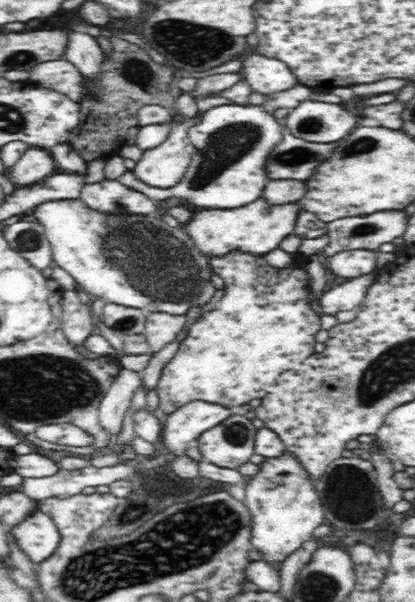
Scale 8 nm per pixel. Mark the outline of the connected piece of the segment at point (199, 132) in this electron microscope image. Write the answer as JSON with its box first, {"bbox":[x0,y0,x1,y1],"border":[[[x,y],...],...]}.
{"bbox":[116,105,286,209],"border":[[[260,105],[215,106],[203,114],[200,123],[188,130],[196,153],[190,158],[190,164],[178,184],[165,189],[150,187],[136,179],[131,170],[127,170],[116,181],[145,194],[156,202],[174,196],[186,200],[190,206],[237,209],[262,196],[262,188],[268,181],[262,160],[281,140],[284,131],[286,126],[280,125]]]}

